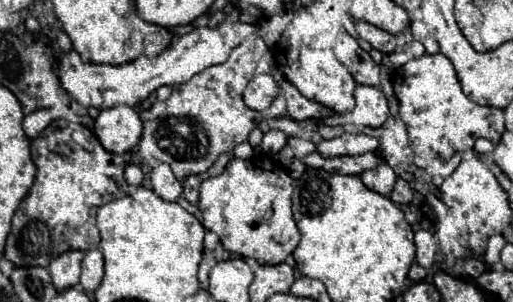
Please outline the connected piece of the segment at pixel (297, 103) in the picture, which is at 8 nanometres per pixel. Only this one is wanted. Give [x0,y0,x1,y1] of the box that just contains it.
[279,81,331,121]

